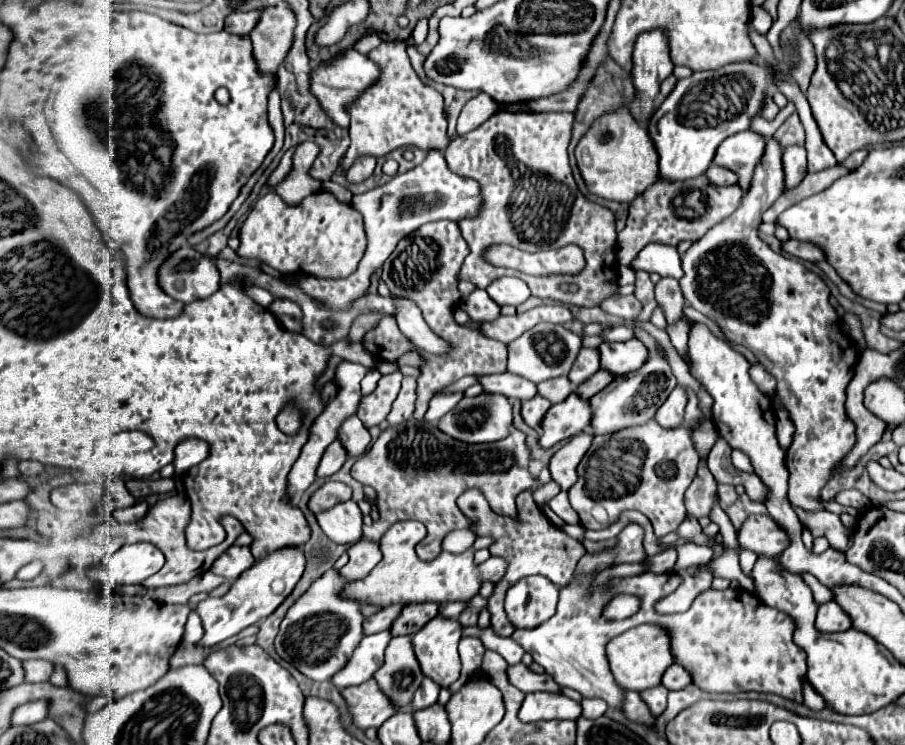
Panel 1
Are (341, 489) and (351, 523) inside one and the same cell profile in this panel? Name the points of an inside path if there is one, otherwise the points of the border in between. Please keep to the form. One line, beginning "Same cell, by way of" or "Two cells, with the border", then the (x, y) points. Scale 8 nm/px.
Two cells, with the border (316, 516), (319, 513), (322, 513), (323, 511), (327, 511), (327, 509), (331, 509), (331, 507), (334, 507), (339, 503), (351, 500)

